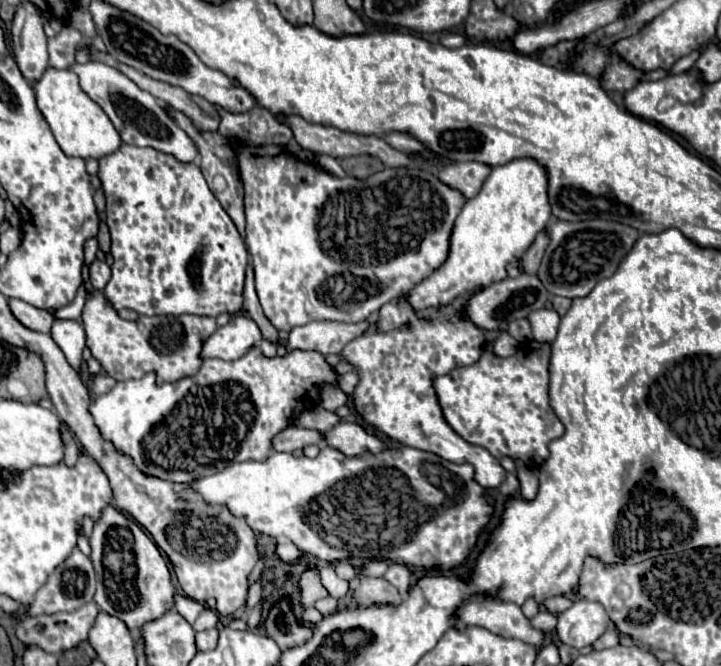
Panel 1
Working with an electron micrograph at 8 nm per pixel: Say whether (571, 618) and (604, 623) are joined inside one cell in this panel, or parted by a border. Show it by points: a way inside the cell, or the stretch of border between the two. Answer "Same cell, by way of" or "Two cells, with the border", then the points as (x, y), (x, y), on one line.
Same cell, by way of (590, 616)

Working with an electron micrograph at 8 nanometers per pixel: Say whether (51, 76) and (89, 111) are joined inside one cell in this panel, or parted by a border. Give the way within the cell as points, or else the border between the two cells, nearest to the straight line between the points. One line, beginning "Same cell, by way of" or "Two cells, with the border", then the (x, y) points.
Same cell, by way of (70, 93)

